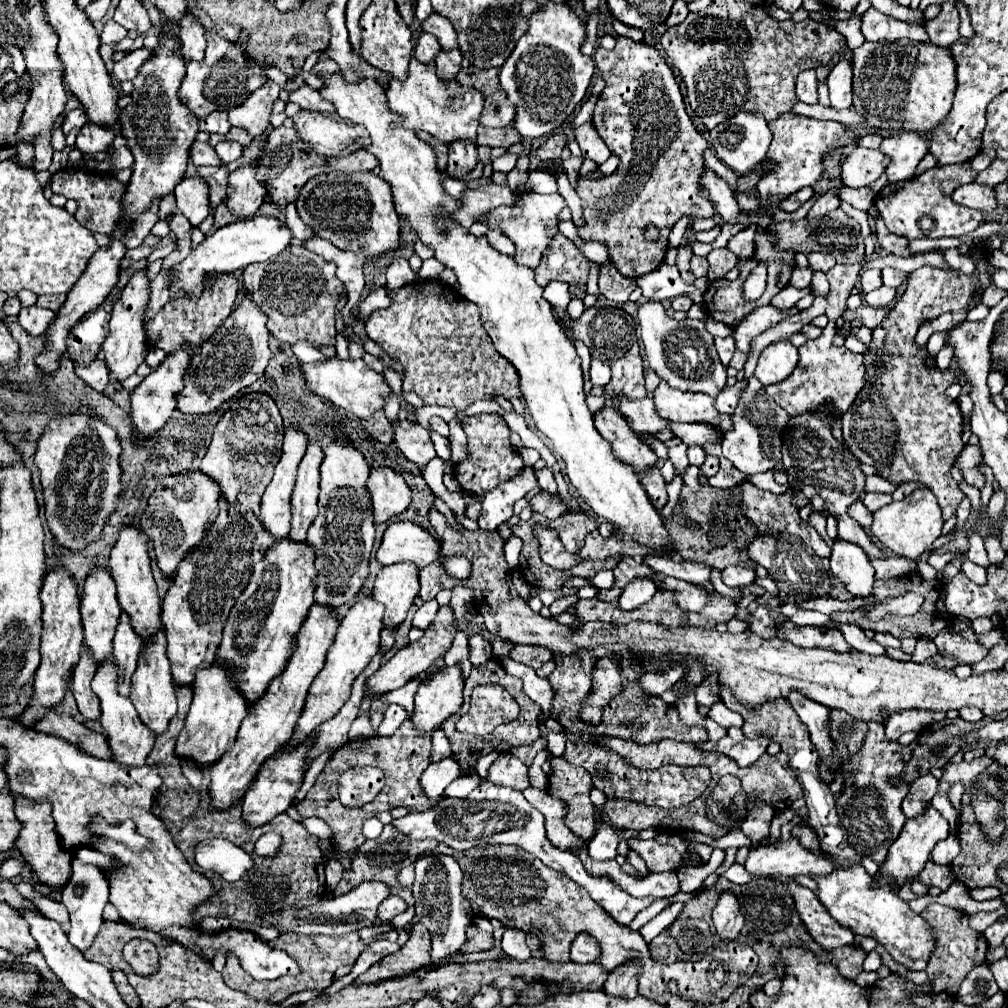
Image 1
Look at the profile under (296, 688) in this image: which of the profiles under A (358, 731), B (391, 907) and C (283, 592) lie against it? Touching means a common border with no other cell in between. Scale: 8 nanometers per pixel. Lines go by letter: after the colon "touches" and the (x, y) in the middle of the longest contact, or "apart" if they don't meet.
A: apart
B: apart
C: touches (289, 656)

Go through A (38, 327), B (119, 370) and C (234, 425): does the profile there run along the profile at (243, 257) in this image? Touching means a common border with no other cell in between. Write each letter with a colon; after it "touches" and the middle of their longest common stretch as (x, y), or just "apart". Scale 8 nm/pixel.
A: apart
B: apart
C: apart

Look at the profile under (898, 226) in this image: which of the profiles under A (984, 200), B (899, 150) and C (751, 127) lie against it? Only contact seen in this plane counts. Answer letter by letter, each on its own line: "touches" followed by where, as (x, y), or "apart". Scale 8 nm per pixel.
A: touches (965, 205)
B: touches (901, 180)
C: apart

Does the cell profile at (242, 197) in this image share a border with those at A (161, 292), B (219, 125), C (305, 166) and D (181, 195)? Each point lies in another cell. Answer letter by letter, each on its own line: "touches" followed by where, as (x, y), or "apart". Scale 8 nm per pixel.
A: apart
B: apart
C: touches (258, 179)
D: apart

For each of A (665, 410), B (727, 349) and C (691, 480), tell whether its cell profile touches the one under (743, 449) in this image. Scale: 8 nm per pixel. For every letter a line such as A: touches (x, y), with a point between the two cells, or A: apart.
A: touches (731, 424)
B: apart
C: apart

